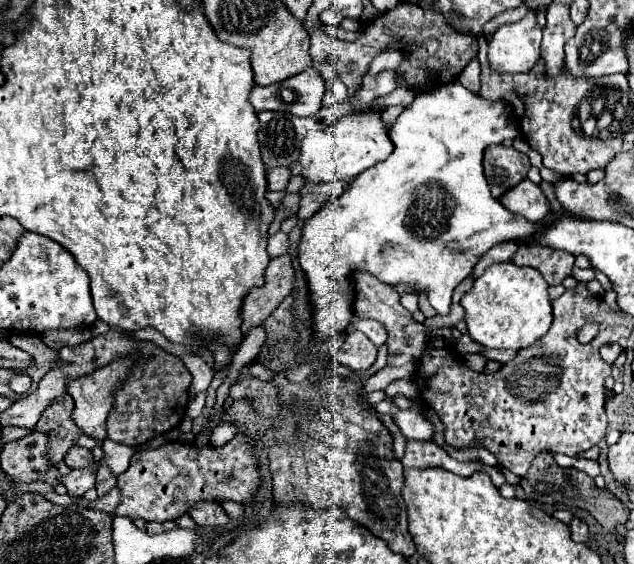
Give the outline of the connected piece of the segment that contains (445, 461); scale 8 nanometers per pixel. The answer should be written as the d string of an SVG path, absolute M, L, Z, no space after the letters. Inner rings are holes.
M407 441L407 449L405 449L405 457L401 459L405 469L427 469L427 467L441 467L449 473L461 475L461 477L471 477L475 471L485 471L495 487L501 487L505 483L505 477L495 469L495 467L487 467L481 463L459 463L455 459L451 459L439 445L435 445L433 441Z

